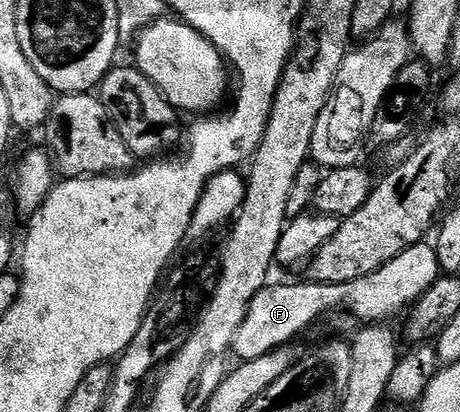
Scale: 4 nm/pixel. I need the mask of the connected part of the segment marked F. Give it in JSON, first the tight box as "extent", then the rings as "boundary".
{"extent":[232,242,441,362],"boundary":[[[421,242],[410,246],[406,250],[402,250],[402,254],[398,254],[398,258],[386,262],[386,266],[382,266],[354,282],[342,282],[341,284],[314,284],[311,282],[303,282],[304,284],[269,283],[254,298],[254,302],[250,304],[250,310],[246,314],[246,322],[242,322],[242,326],[238,328],[238,334],[232,343],[232,352],[235,359],[240,362],[262,358],[262,354],[270,354],[288,346],[288,343],[295,336],[302,335],[311,324],[318,323],[327,312],[336,312],[339,308],[344,312],[353,312],[358,319],[364,320],[360,322],[387,321],[389,318],[392,318],[388,316],[398,315],[403,308],[405,310],[411,309],[417,300],[421,300],[424,297],[426,290],[430,290],[430,286],[434,286],[434,282],[440,279],[441,275],[435,247],[431,243]]]}

